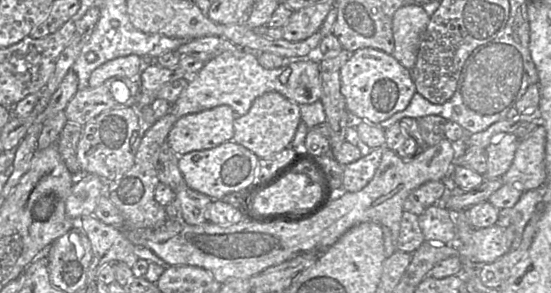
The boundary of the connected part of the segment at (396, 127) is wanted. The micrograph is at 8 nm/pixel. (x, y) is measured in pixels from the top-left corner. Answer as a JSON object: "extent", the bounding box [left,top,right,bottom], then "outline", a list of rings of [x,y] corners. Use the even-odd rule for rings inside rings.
{"extent":[385,118,428,160],"outline":[[[403,118],[385,130],[386,148],[404,160],[411,160],[428,147],[423,140],[417,119]]]}

